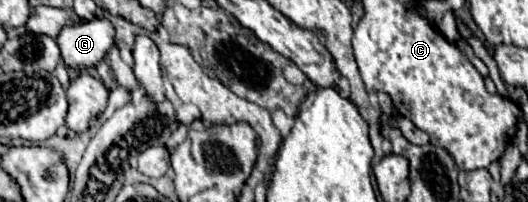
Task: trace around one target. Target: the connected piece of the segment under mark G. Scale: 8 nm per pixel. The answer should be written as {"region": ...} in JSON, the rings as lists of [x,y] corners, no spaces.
{"region":[[[108,19],[78,21],[66,25],[56,41],[66,65],[84,71],[106,57],[114,45],[114,27]]]}

